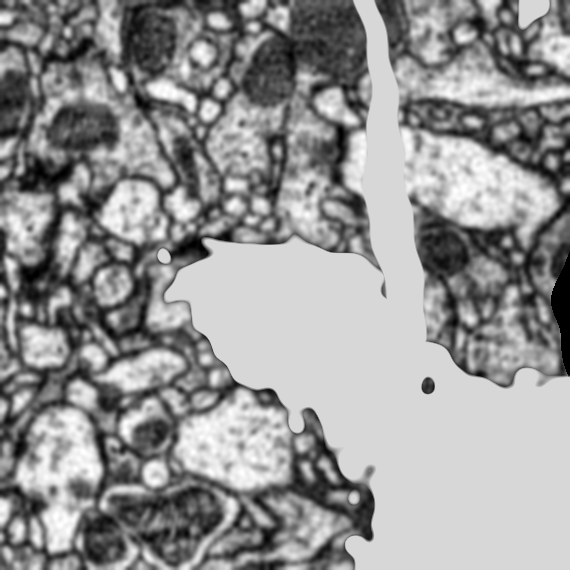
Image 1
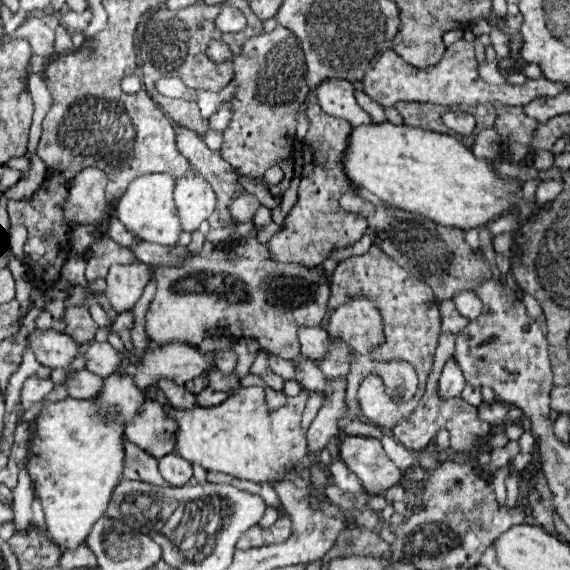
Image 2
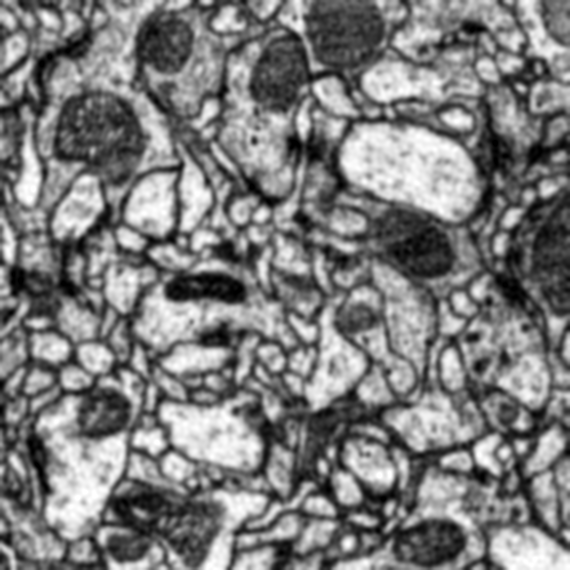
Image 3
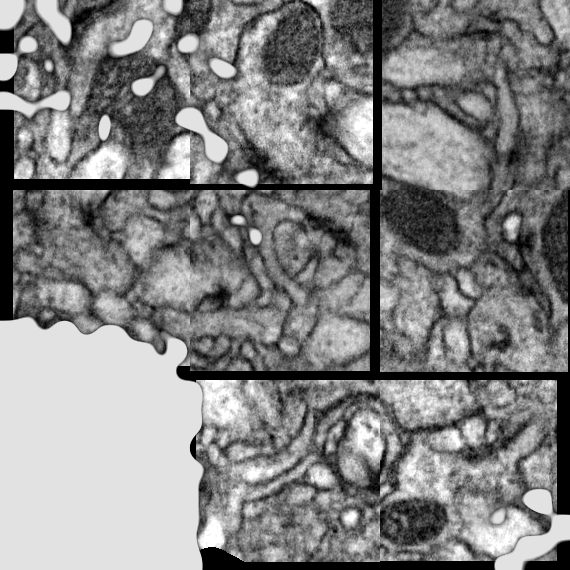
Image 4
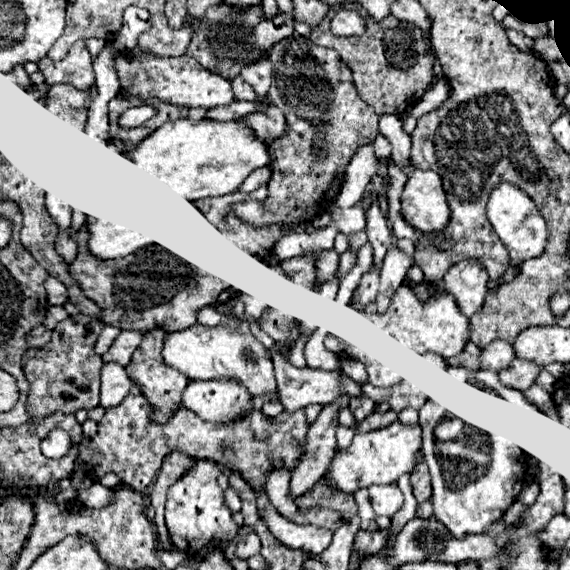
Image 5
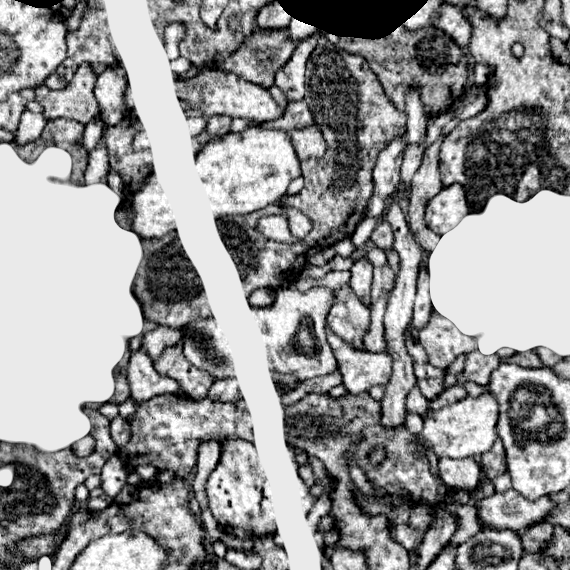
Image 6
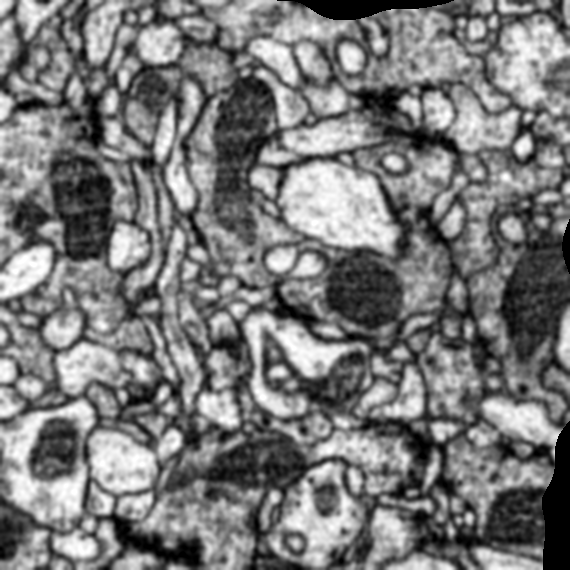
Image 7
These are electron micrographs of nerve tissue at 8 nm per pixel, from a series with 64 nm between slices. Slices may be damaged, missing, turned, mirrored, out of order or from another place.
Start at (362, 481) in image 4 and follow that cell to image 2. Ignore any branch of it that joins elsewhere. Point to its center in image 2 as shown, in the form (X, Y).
(348, 484)

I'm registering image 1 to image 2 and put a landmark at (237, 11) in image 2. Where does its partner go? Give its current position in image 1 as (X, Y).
(222, 12)

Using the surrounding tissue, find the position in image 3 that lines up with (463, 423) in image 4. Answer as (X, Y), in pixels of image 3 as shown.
(474, 443)

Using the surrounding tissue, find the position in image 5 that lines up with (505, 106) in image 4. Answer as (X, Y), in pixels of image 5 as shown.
(98, 119)

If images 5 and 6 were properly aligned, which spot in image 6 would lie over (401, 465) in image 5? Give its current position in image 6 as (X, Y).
(474, 439)

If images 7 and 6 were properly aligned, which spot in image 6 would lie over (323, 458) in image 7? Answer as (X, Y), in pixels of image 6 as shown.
(234, 430)

